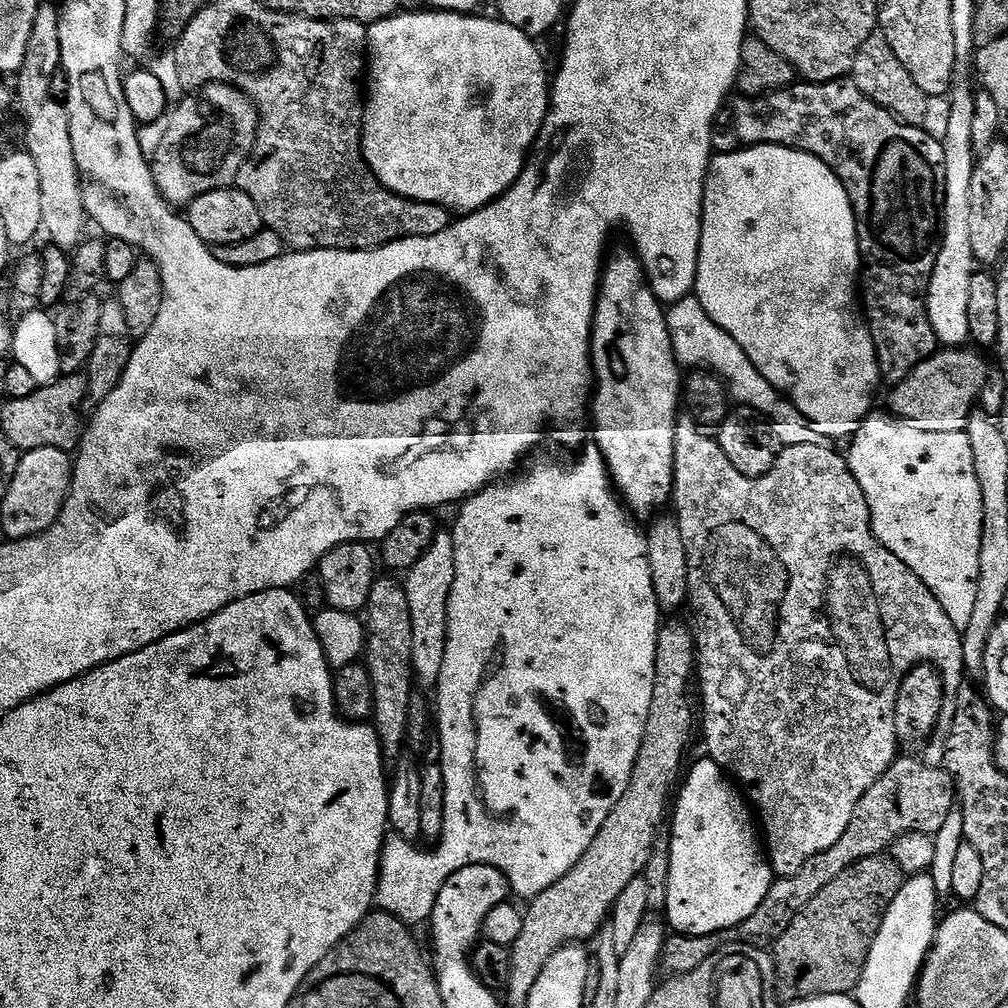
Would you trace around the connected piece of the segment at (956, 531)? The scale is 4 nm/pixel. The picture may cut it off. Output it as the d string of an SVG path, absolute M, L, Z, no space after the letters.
M869 414L855 425L852 445L846 451L850 470L870 506L872 532L932 591L950 622L962 630L974 615L982 550L982 486L978 486L970 438L967 431L948 428L952 426L929 426L923 420L902 420L895 414L876 415Z

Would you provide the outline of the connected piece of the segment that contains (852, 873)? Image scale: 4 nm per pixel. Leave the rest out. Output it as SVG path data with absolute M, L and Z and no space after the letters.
M887 855L872 856L868 860L860 860L852 868L846 869L834 882L830 882L819 894L803 908L790 922L790 926L774 945L776 961L776 978L781 989L784 988L796 998L810 996L829 996L855 993L860 985L864 967L868 961L870 950L874 946L874 938L878 938L878 930L886 918L886 910L890 910L890 902L898 894L906 879L896 861Z

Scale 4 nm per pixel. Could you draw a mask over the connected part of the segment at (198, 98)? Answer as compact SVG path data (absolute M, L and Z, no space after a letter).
M219 82L206 84L195 94L185 95L182 101L167 113L167 120L168 124L163 125L165 133L162 142L159 143L157 152L150 157L150 163L158 190L173 206L187 206L196 197L235 181L242 166L252 155L252 148L256 144L256 131L260 128L260 116L256 113L253 100L241 88Z

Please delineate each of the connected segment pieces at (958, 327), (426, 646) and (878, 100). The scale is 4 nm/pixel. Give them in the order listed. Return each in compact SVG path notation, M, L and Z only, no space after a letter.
M957 79L950 89L950 122L942 141L944 145L944 169L946 170L946 202L938 258L928 283L928 317L937 341L950 348L969 343L964 332L964 312L967 312L970 294L970 278L978 271L974 250L970 243L970 181L974 178L974 166L978 149L974 146L974 98L976 92L966 81Z
M437 531L430 550L412 568L408 569L402 583L406 602L410 602L410 622L414 622L414 670L415 683L435 689L440 682L442 666L448 645L448 599L454 586L456 551L452 533Z
M874 34L862 42L858 54L854 58L850 78L878 106L882 106L891 116L896 116L903 124L924 126L927 122L927 102L929 96L910 78L910 70L898 62L894 50L890 50L890 42L886 42L883 34Z

